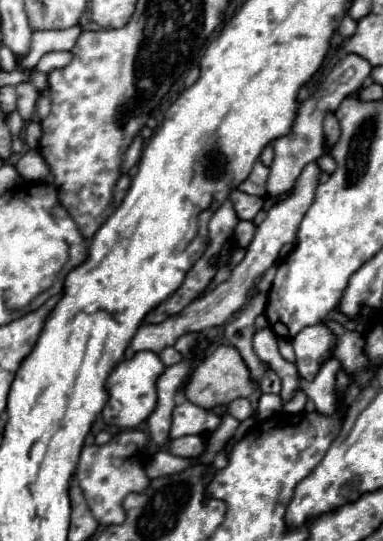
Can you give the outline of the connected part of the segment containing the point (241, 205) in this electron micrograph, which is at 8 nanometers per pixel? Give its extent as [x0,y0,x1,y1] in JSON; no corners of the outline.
[229,190,263,220]

